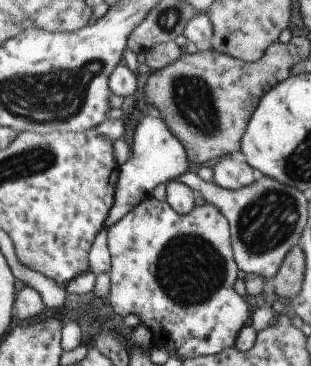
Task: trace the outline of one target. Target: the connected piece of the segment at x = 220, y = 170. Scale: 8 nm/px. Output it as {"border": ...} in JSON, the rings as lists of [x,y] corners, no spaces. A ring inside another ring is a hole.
{"border":[[[239,153],[224,155],[210,165],[213,182],[226,190],[238,190],[252,184],[254,170]]]}

